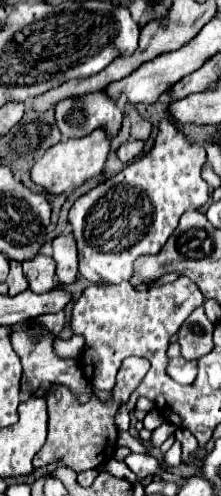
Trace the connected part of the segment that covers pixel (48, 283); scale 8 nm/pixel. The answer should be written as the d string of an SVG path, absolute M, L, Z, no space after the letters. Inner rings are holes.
M36 254L32 260L24 260L22 266L24 266L24 276L26 276L32 292L44 294L54 288L56 264L52 258Z

